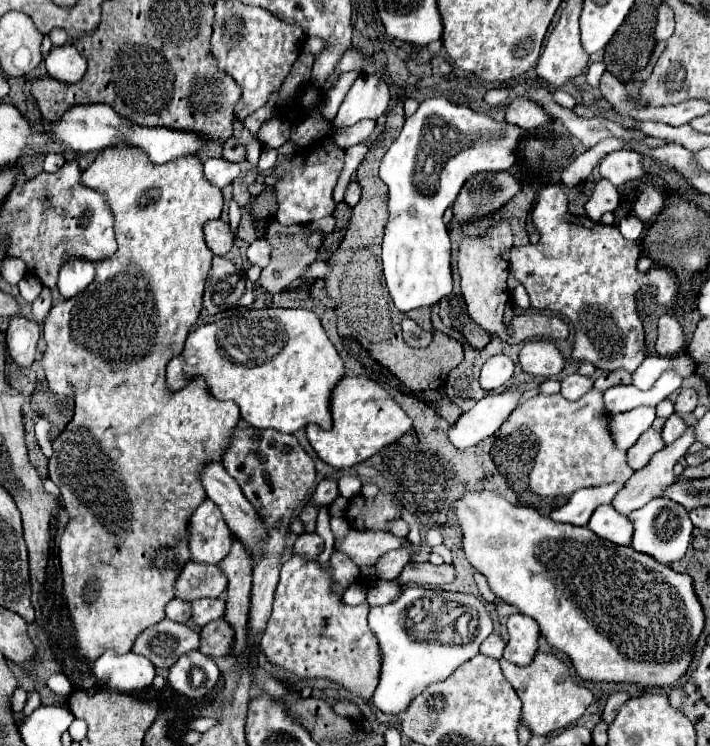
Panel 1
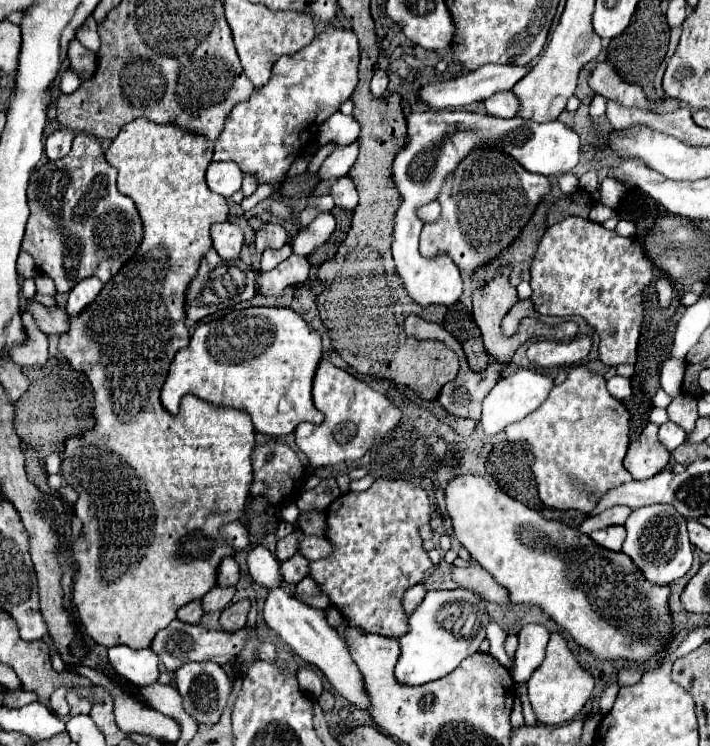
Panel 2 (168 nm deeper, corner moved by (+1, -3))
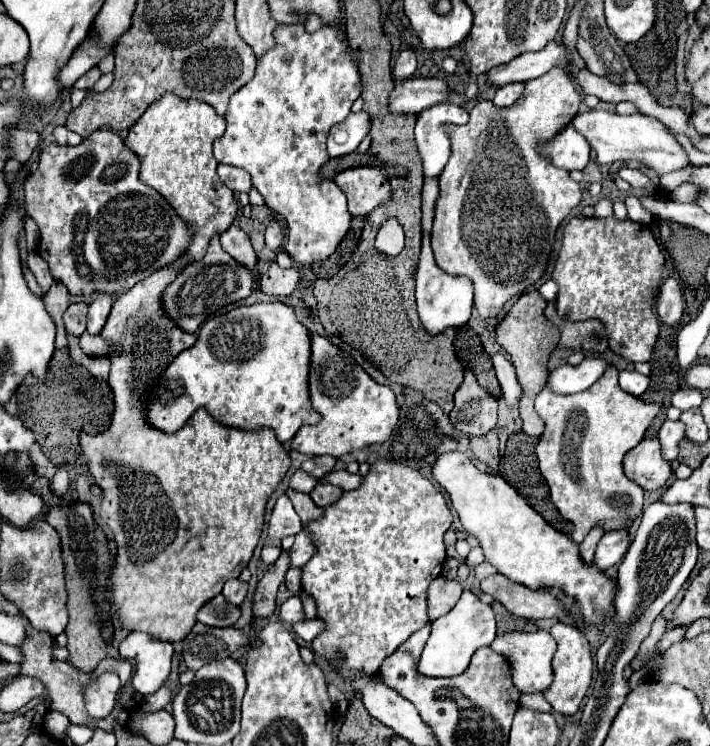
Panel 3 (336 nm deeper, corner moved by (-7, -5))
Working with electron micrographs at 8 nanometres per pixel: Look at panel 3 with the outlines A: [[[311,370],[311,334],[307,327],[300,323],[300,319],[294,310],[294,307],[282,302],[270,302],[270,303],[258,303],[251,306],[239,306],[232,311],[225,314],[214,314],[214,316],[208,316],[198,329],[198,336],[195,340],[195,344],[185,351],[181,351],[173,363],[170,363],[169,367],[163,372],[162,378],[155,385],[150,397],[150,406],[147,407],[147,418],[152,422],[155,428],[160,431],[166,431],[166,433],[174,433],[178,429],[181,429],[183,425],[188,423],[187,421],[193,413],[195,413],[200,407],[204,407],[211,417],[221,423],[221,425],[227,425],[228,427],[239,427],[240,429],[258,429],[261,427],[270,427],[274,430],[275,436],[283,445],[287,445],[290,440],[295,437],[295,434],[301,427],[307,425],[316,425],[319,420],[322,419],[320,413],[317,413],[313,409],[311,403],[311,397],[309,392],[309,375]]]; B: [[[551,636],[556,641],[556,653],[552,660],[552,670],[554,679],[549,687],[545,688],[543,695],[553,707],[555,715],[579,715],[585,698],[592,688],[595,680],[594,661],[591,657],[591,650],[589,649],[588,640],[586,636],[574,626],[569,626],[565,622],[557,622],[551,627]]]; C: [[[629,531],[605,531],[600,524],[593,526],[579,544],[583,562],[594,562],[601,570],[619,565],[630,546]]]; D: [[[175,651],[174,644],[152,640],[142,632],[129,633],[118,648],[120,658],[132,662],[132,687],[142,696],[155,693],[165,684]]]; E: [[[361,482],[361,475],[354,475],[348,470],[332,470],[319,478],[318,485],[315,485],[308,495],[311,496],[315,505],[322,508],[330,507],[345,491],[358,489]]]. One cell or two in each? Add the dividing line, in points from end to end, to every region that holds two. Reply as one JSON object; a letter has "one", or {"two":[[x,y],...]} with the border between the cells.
{"A":"one","B":"one","C":{"two":[[606,532],[596,543],[593,555],[594,561]]},"D":"one","E":{"two":[[318,483],[329,482],[335,484],[343,492]]}}

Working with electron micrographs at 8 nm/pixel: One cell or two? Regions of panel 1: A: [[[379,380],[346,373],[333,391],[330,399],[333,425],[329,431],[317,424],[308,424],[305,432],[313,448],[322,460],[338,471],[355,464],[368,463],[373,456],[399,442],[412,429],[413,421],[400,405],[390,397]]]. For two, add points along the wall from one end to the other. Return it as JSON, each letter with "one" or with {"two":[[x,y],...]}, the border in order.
{"A":"one"}

